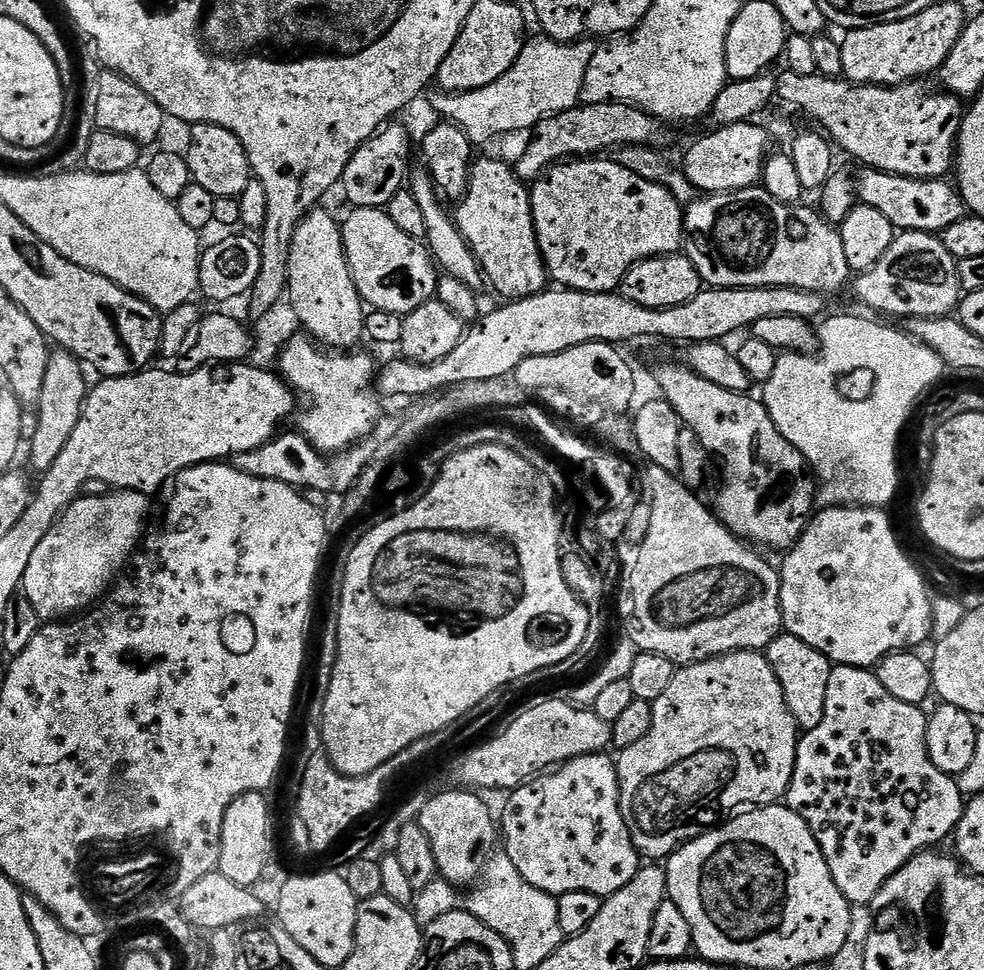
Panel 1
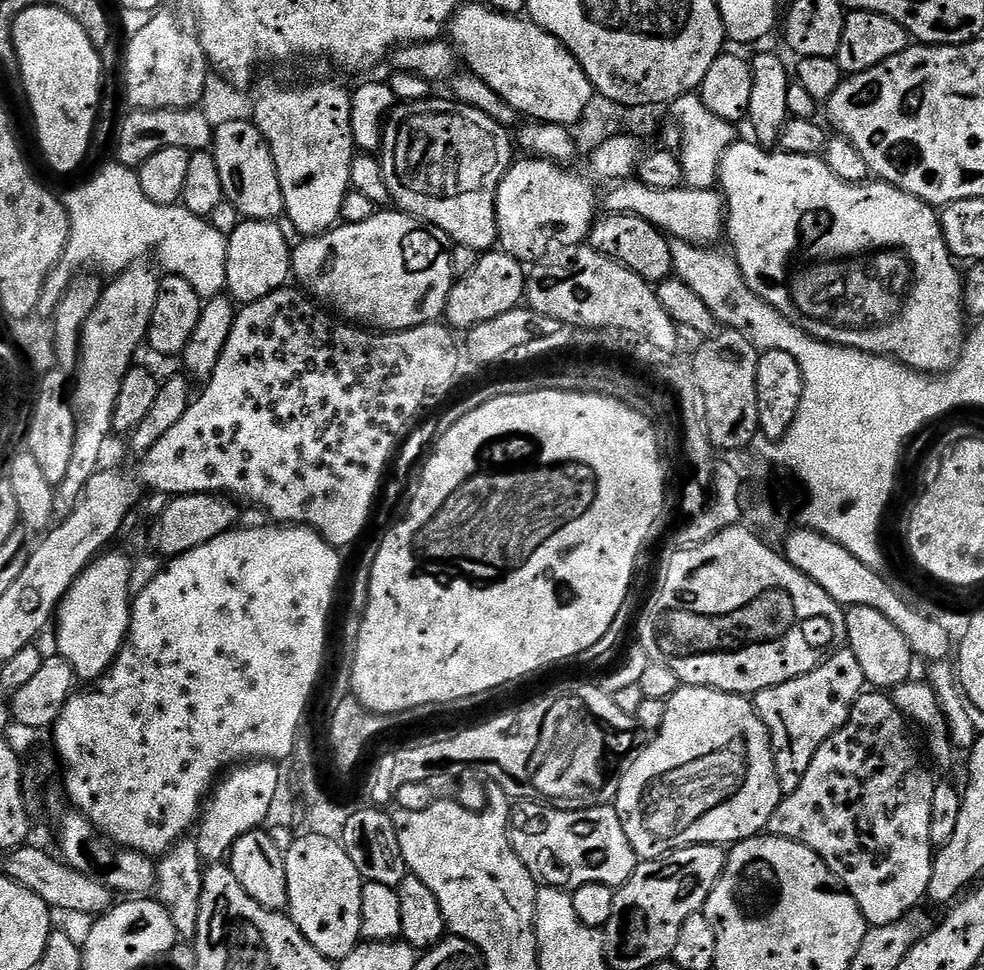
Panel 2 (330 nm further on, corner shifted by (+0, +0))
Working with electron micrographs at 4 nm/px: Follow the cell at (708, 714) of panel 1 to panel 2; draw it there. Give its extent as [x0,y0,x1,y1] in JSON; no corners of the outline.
[614,684,782,861]

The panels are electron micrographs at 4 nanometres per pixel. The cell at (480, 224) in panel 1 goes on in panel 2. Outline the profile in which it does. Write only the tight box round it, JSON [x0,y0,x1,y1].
[382,98,514,254]

